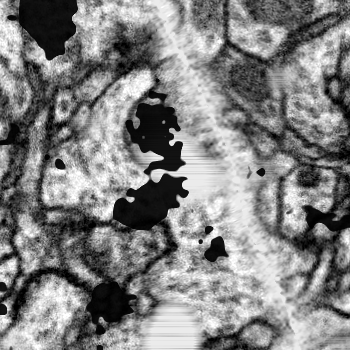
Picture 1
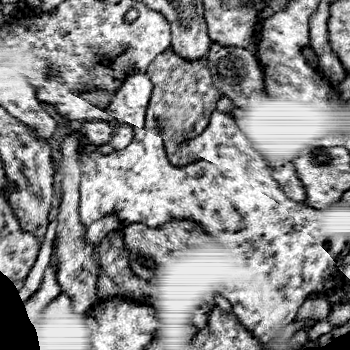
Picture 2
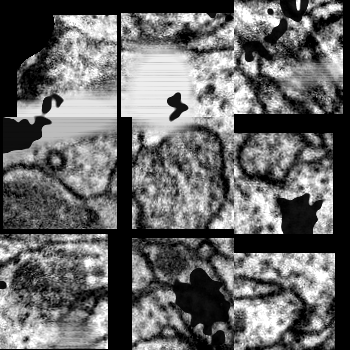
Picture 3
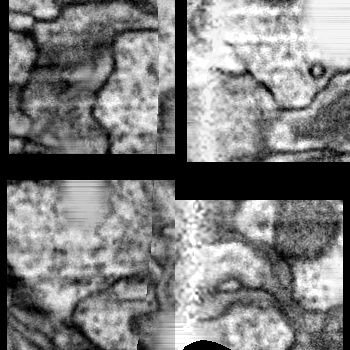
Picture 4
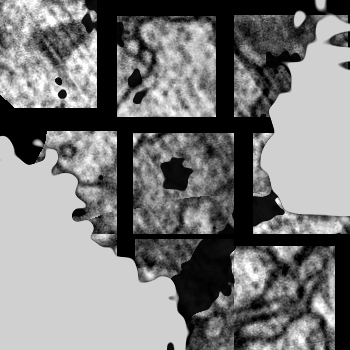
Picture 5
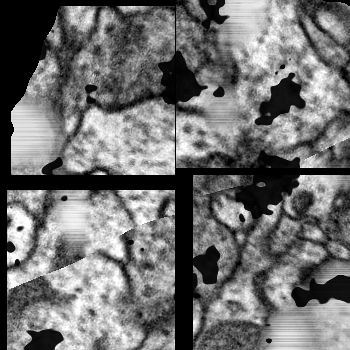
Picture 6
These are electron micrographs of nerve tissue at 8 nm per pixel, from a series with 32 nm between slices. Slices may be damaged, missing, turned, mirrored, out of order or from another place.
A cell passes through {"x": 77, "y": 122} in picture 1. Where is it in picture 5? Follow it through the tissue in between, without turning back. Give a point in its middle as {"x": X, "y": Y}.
{"x": 52, "y": 63}

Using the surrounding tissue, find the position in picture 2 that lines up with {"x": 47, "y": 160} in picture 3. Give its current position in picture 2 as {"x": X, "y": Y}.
{"x": 130, "y": 7}

